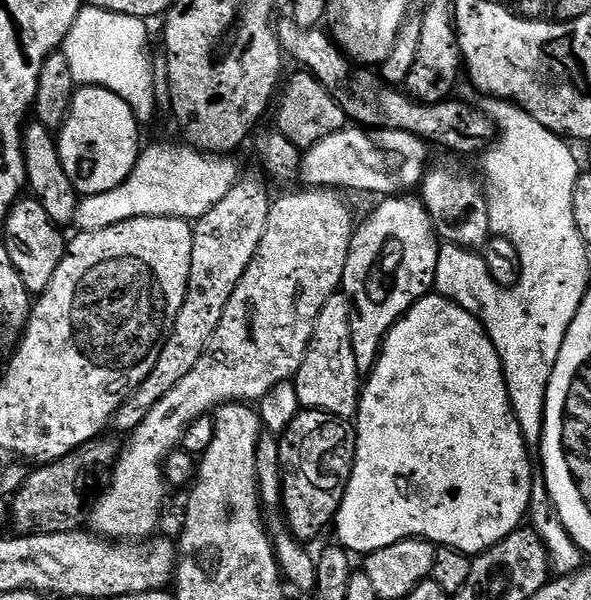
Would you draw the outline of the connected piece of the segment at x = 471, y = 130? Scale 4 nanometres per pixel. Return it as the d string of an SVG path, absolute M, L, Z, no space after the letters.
M284 16L281 21L279 19L274 27L281 51L287 57L289 55L294 58L300 63L297 65L305 71L312 73L319 84L341 106L345 117L355 125L367 129L402 130L404 133L414 133L425 142L458 154L483 153L495 139L495 124L481 111L468 113L467 106L454 102L455 100L434 105L422 104L403 91L382 84L371 69L357 66L323 29L299 28L290 16Z

